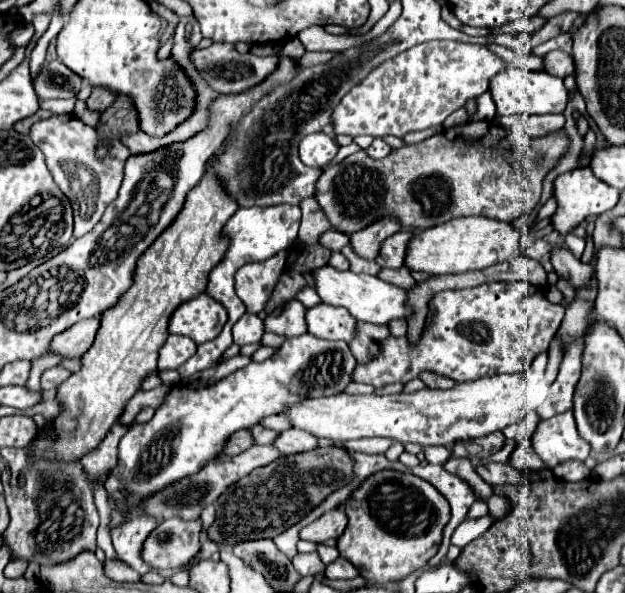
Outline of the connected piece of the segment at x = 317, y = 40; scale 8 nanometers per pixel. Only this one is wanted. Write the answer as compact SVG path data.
M324 28L302 30L298 38L306 50L318 50L318 52L338 52L350 48L352 44L362 44L362 40L366 40L364 36L332 36L324 32Z

